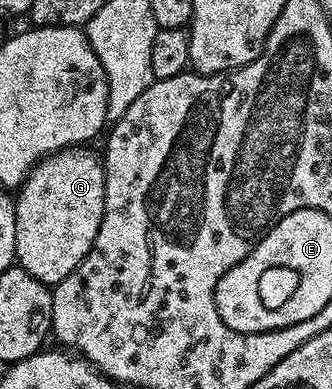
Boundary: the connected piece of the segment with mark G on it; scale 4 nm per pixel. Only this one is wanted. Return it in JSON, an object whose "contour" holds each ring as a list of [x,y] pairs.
{"contour":[[[68,148],[48,154],[31,169],[31,175],[17,190],[18,265],[48,284],[65,280],[93,248],[104,212],[105,172],[100,155],[90,154],[87,148]]]}

